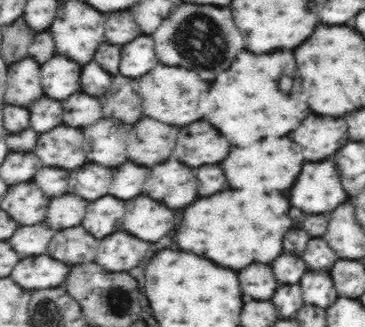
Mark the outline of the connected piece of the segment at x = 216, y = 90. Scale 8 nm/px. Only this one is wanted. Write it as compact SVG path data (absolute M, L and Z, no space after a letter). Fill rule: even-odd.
M240 51L238 57L234 59L234 63L230 65L230 69L222 71L216 81L210 85L212 91L212 99L216 99L216 109L210 111L204 121L210 121L220 133L222 137L226 137L228 143L232 145L240 145L240 143L250 143L250 141L258 141L264 139L268 135L272 137L284 137L290 131L294 131L304 117L310 113L308 105L302 103L298 99L298 95L294 93L282 93L278 89L278 79L288 75L288 77L296 77L296 63L294 63L294 55L292 51L276 51L276 53L268 53L268 55L252 55L250 51Z

